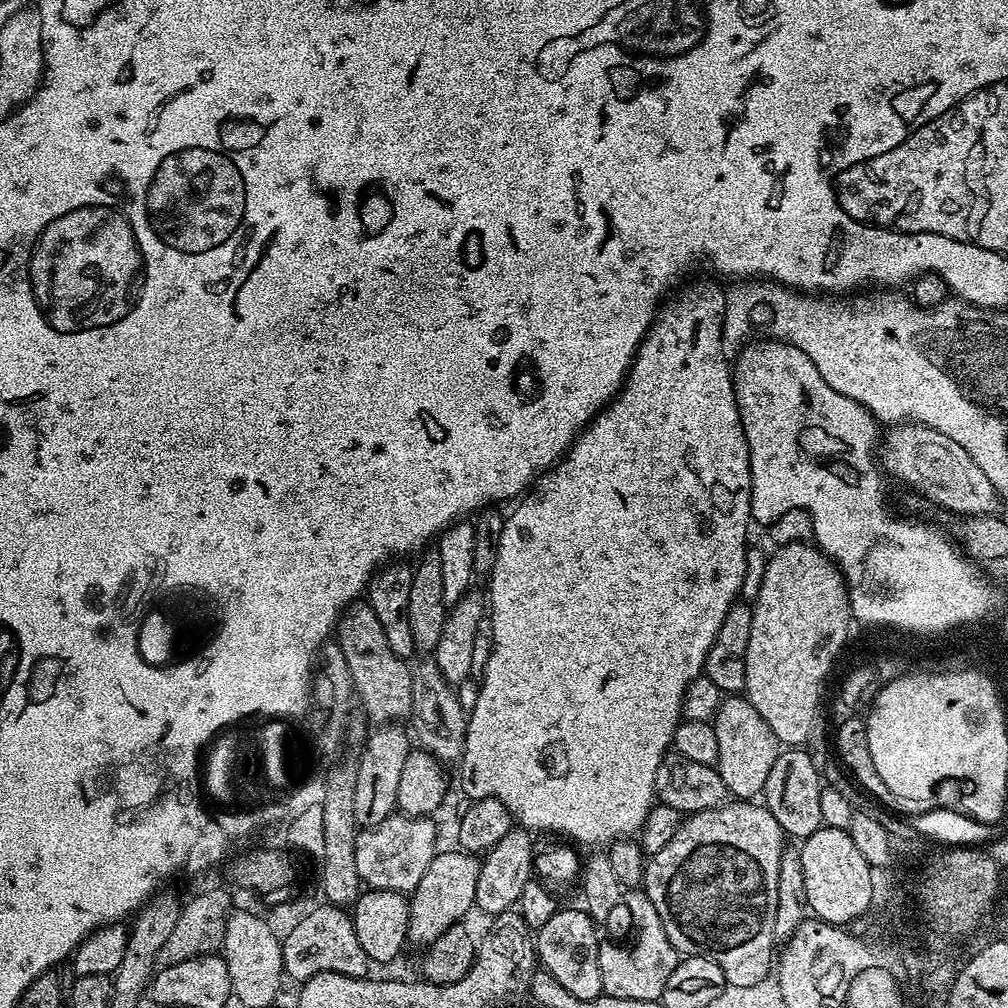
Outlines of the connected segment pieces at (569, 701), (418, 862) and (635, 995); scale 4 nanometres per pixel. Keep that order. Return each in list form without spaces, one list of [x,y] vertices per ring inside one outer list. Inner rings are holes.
[[[700,280],[697,284],[686,284],[675,293],[675,295],[677,294],[676,297],[673,295],[659,305],[656,319],[652,321],[652,325],[648,328],[647,336],[644,337],[639,350],[636,352],[623,388],[595,416],[588,424],[588,427],[577,436],[564,459],[543,473],[531,485],[527,495],[519,501],[521,504],[512,513],[510,511],[507,513],[502,526],[502,538],[498,538],[498,554],[494,562],[494,570],[487,581],[487,584],[489,583],[488,596],[486,592],[486,600],[490,605],[490,617],[493,622],[493,650],[489,656],[489,661],[486,662],[484,675],[478,684],[480,689],[478,702],[475,703],[474,710],[467,713],[468,729],[464,735],[464,754],[458,764],[458,769],[460,768],[459,791],[464,794],[468,790],[472,791],[472,795],[467,798],[469,801],[481,800],[482,798],[498,798],[511,810],[513,821],[519,827],[533,834],[557,832],[560,835],[557,837],[567,838],[572,842],[577,840],[580,844],[604,844],[603,846],[608,846],[615,841],[635,837],[643,829],[646,818],[650,814],[654,801],[657,799],[656,775],[666,753],[673,747],[672,739],[682,719],[686,690],[690,686],[690,682],[694,682],[694,678],[698,678],[703,673],[706,654],[710,654],[710,646],[714,646],[714,638],[718,638],[718,630],[722,630],[722,622],[726,618],[726,614],[732,609],[732,605],[737,603],[740,596],[740,587],[746,574],[746,558],[750,551],[750,545],[748,545],[748,524],[751,525],[753,523],[752,511],[750,510],[752,475],[750,474],[750,450],[746,442],[746,434],[742,430],[736,391],[732,385],[732,369],[729,361],[724,361],[726,359],[724,350],[725,289],[723,287],[719,288],[712,280]]]
[[[393,814],[383,820],[377,828],[361,831],[356,838],[354,862],[358,866],[361,885],[390,892],[410,894],[422,882],[426,866],[436,857],[435,819],[423,816]]]
[[[632,890],[627,895],[623,897],[622,904],[624,908],[628,907],[628,916],[636,927],[636,933],[629,944],[601,943],[598,967],[602,970],[603,993],[614,998],[659,1000],[682,956],[666,938],[662,918],[658,918],[658,910],[654,910],[654,902],[650,902],[647,894],[643,890]]]

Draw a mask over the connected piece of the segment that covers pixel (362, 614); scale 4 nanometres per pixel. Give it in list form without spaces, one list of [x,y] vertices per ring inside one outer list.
[[[367,602],[350,604],[340,613],[334,640],[346,656],[355,699],[359,707],[360,704],[364,707],[363,715],[369,721],[372,719],[376,726],[407,721],[412,715],[412,668],[405,657],[390,650],[390,642],[386,642],[386,634],[382,631],[382,622],[378,622],[378,614],[374,614]]]

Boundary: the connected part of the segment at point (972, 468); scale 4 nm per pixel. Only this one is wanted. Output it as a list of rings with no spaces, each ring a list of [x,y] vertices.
[[[900,422],[889,427],[886,432],[888,449],[882,452],[882,468],[885,473],[905,480],[912,488],[917,488],[924,496],[929,496],[936,504],[941,504],[950,512],[957,512],[960,518],[991,516],[997,511],[998,497],[990,478],[982,474],[982,466],[946,434],[927,428],[924,424]]]

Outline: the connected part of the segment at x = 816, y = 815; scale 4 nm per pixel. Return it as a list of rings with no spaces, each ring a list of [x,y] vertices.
[[[800,746],[781,751],[766,777],[766,786],[762,793],[762,803],[770,810],[770,814],[774,814],[774,822],[778,822],[785,837],[792,839],[793,836],[796,842],[804,841],[822,826],[821,799],[825,787],[822,783],[822,772],[818,764],[816,768],[811,754],[804,751],[808,750]]]

